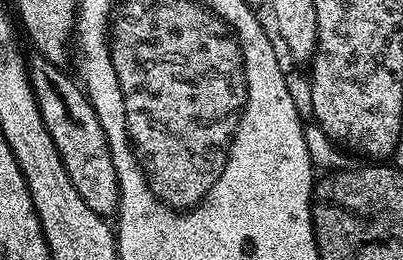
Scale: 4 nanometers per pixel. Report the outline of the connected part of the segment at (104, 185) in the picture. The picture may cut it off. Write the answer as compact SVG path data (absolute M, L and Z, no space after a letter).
M38 54L32 58L27 66L35 101L39 105L43 125L47 125L47 133L51 133L51 141L55 141L55 149L59 149L59 157L67 169L67 177L71 177L71 185L79 189L79 197L83 197L83 201L87 201L87 206L95 209L95 213L112 216L119 201L115 161L111 157L103 125L85 94L84 86L72 74L69 76L64 66L47 61Z

